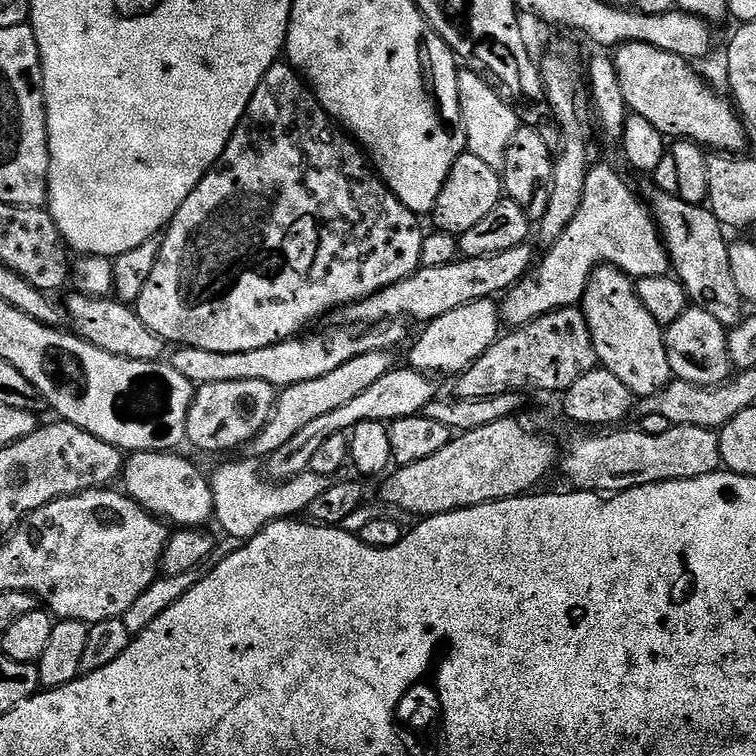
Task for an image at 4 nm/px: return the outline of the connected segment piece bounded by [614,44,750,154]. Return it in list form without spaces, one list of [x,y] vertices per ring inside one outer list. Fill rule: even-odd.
[[[621,44],[615,49],[614,59],[618,70],[618,82],[622,82],[622,98],[626,98],[626,106],[633,116],[646,118],[654,130],[658,130],[665,138],[676,140],[692,140],[705,150],[716,154],[740,154],[748,144],[749,129],[746,127],[739,111],[731,99],[719,96],[698,73],[693,65],[683,60],[678,54],[666,54],[666,50],[658,50],[645,44]]]

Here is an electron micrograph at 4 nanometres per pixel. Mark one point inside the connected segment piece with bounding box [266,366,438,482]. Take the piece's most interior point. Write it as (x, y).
(404, 392)

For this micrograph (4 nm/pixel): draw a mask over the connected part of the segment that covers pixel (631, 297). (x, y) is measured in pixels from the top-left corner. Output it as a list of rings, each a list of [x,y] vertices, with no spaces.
[[[607,266],[595,268],[584,291],[582,311],[590,326],[590,334],[594,338],[597,361],[606,370],[610,370],[610,374],[615,374],[632,391],[633,397],[643,398],[658,394],[672,381],[674,377],[670,370],[670,362],[666,358],[664,329],[658,322],[654,322],[650,310],[646,310],[646,306],[642,306],[636,293],[633,277],[619,272],[616,268]]]

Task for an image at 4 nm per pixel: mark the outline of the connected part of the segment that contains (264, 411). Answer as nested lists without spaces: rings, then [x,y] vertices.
[[[210,382],[209,384],[201,384],[195,389],[192,397],[192,405],[190,406],[190,414],[186,418],[186,440],[190,445],[193,444],[200,452],[232,452],[235,448],[243,449],[250,441],[263,430],[266,422],[272,417],[272,411],[276,409],[276,398],[278,389],[270,386],[270,382]]]

